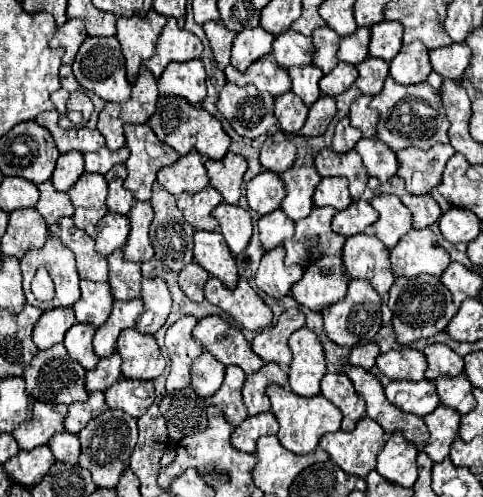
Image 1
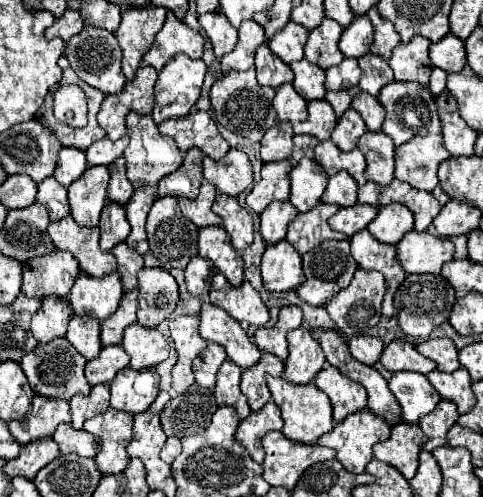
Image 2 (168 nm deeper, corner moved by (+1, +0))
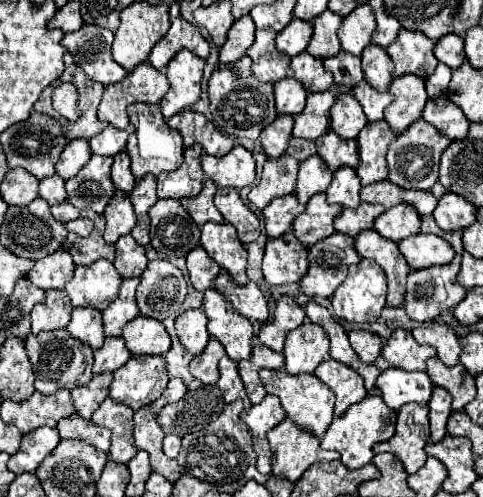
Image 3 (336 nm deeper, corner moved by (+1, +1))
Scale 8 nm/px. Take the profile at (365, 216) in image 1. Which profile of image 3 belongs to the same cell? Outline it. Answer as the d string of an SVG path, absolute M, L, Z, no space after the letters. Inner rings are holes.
M361 203L357 209L343 209L337 217L335 217L335 231L345 233L347 235L357 235L359 231L365 229L373 229L373 221L377 215L381 215L385 211L383 205L371 205L371 203Z

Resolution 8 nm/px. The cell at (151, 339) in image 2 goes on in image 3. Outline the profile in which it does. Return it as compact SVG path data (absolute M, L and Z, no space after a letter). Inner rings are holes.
M141 315L123 327L123 339L131 355L165 355L171 347L171 339L163 323Z

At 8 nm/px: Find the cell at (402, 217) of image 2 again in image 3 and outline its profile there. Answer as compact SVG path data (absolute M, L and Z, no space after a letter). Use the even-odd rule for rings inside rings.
M395 205L375 219L375 231L385 239L399 243L401 239L415 235L419 231L421 217L411 205Z

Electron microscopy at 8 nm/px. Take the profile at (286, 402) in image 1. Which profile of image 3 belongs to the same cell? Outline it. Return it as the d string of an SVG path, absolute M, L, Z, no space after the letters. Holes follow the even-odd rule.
M285 369L279 371L261 371L261 381L267 389L267 393L277 395L281 399L283 409L287 411L287 417L301 429L313 433L315 437L321 437L327 427L333 421L333 401L335 397L331 397L331 391L327 389L327 385L323 385L323 381L319 381L315 375L289 375L285 373Z

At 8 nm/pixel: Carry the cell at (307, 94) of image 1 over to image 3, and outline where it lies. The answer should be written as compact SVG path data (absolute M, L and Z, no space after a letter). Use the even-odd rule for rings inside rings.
M301 53L291 59L291 67L295 71L295 79L303 83L309 93L321 93L333 85L333 77L323 69L323 59L319 57Z

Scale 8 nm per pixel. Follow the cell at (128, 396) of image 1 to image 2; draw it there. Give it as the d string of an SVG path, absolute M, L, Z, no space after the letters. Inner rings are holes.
M123 368L111 382L111 406L129 414L145 412L159 392L159 374L151 370Z

